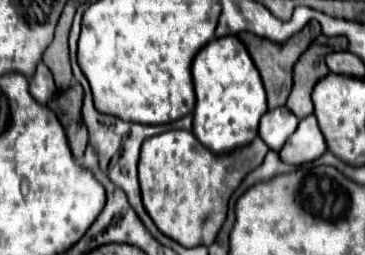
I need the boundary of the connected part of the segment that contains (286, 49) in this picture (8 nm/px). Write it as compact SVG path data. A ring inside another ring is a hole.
M310 22L304 30L300 30L298 34L294 34L292 38L288 38L286 42L278 44L278 42L272 42L272 40L262 40L260 36L254 36L250 32L240 32L238 38L244 42L246 38L246 48L262 76L262 82L264 82L264 88L266 88L266 94L268 94L268 110L274 110L274 108L280 108L286 104L286 98L292 90L292 68L296 64L296 60L300 58L300 54L310 46L310 42L320 34L320 24L318 22Z

